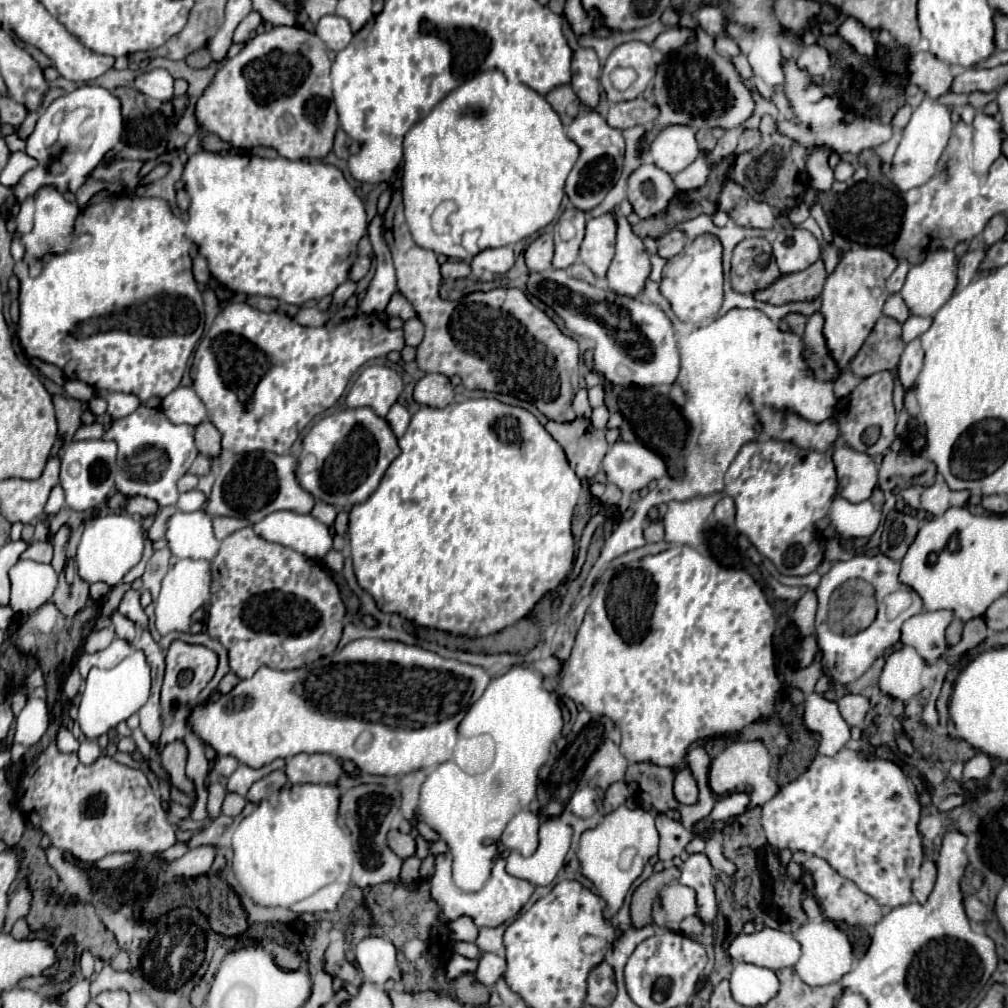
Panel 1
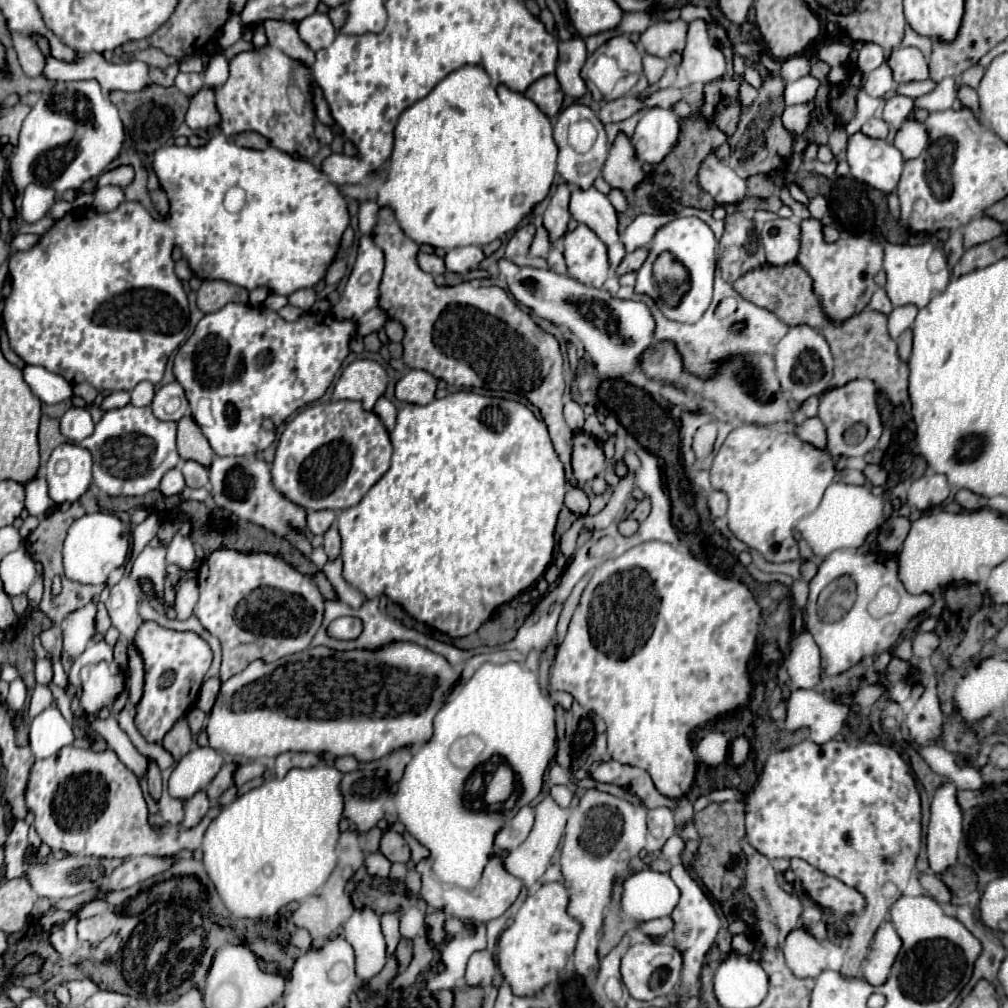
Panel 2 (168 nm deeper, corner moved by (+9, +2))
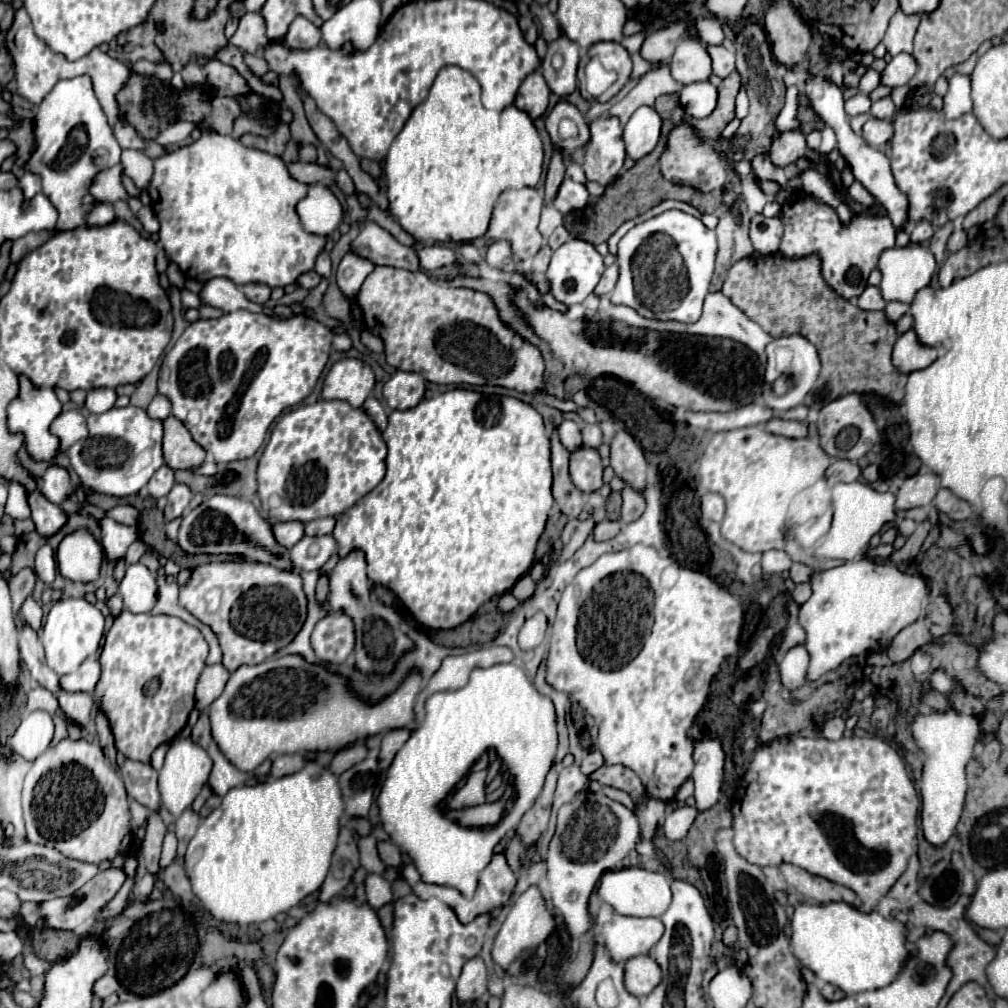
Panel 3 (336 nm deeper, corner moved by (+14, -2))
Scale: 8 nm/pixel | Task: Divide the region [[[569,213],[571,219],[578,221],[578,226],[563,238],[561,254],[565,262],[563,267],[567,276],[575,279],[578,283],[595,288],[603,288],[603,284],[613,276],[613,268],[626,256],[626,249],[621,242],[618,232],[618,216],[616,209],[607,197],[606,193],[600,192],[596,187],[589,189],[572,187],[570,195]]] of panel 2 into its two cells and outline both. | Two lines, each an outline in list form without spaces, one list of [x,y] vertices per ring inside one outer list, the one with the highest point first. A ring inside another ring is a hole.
[[[594,186],[585,190],[572,187],[569,213],[571,219],[592,229],[607,245],[611,268],[617,268],[627,251],[618,232],[616,209],[610,203],[607,194],[600,192]]]
[[[578,224],[573,231],[567,233],[563,238],[561,249],[564,249],[564,251],[561,251],[565,259],[563,267],[568,267],[568,270],[565,269],[565,273],[571,279],[578,281],[578,283],[595,288],[603,288],[605,281],[613,276],[613,268],[611,268],[608,257],[607,245],[586,225]]]

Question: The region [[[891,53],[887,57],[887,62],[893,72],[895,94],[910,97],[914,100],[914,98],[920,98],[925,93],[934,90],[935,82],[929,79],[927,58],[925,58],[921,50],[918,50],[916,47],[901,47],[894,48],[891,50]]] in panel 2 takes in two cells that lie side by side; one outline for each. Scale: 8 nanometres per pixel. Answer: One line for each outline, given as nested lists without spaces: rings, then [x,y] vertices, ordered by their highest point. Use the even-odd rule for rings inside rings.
[[[901,47],[891,50],[891,55],[887,57],[888,66],[893,72],[895,84],[906,84],[914,81],[925,81],[929,79],[929,70],[927,58],[922,54],[921,50],[916,47]]]
[[[925,79],[925,81],[914,81],[906,84],[895,84],[895,94],[914,98],[920,98],[925,93],[933,91],[935,88],[934,80]]]

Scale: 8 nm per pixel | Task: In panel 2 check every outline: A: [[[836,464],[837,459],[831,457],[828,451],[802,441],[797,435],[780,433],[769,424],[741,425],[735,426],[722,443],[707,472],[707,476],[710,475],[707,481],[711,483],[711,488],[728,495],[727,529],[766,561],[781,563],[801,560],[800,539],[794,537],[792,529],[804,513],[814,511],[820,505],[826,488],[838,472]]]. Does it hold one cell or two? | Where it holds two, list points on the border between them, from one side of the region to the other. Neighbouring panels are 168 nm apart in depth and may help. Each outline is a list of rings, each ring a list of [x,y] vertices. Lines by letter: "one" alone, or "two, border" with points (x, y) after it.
A: one

